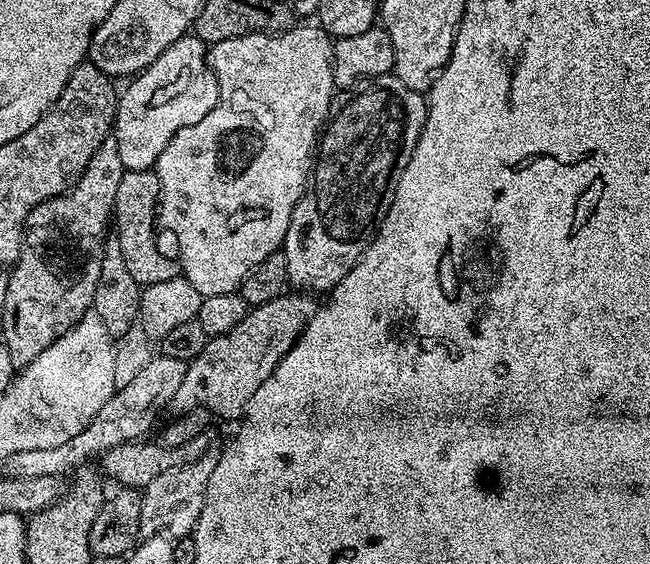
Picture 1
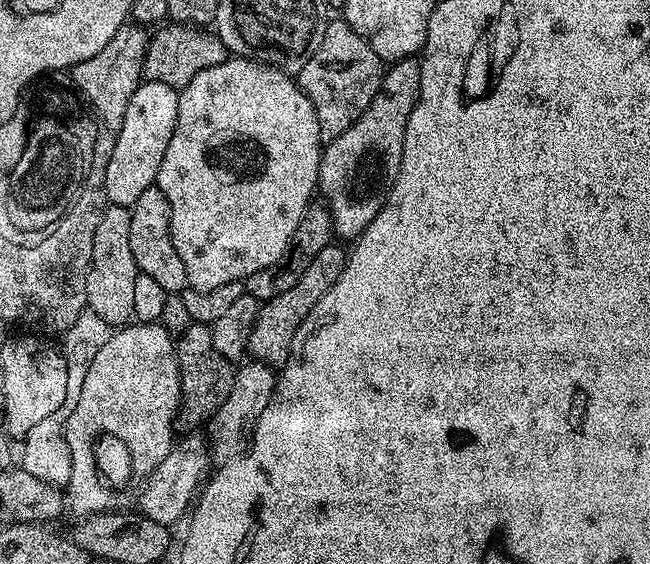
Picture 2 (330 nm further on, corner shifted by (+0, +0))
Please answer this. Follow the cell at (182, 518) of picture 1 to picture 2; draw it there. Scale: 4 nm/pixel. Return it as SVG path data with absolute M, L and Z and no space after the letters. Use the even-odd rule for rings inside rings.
M255 358L245 359L236 368L234 386L230 386L230 394L226 397L226 402L222 402L222 406L218 406L218 410L212 415L212 419L207 425L209 428L208 432L206 431L206 440L210 445L211 455L215 459L217 456L217 461L235 460L237 456L243 456L248 451L252 431L256 428L262 410L266 410L266 406L274 394L277 379L278 376L274 369Z

